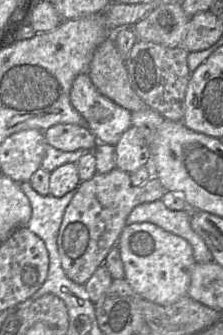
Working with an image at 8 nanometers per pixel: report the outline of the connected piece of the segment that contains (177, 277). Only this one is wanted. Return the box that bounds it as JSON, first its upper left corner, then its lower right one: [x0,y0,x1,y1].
[116,222,196,305]

